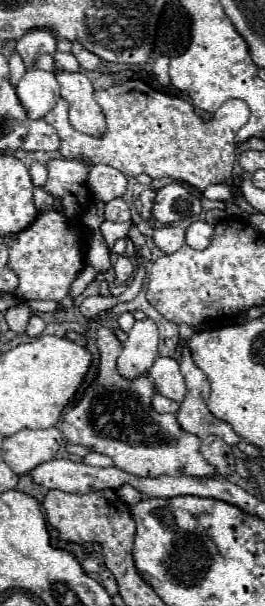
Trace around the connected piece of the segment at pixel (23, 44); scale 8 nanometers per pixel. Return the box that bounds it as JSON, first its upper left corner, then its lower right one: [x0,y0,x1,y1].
[16,27,58,67]

